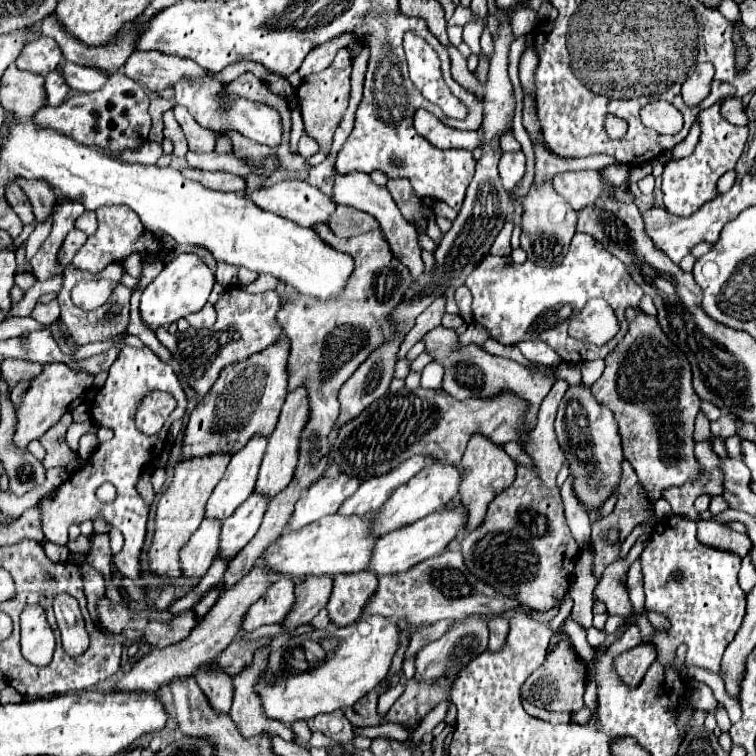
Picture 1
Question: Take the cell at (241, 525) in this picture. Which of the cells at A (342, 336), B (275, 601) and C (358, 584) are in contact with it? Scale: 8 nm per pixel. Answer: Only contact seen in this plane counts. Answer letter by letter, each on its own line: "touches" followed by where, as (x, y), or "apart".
A: touches (255, 534)
B: apart
C: apart

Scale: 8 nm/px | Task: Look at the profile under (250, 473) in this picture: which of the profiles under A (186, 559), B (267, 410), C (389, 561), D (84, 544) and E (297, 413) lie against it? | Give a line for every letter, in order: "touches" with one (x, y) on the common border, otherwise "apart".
A: touches (211, 520)
B: touches (248, 441)
C: apart
D: apart
E: touches (258, 466)

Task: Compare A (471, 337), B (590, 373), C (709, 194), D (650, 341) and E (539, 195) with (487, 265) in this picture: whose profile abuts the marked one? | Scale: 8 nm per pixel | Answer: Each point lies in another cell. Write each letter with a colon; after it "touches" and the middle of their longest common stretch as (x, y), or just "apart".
A: touches (481, 326)
B: touches (591, 360)
C: apart
D: touches (626, 319)
E: touches (556, 263)

